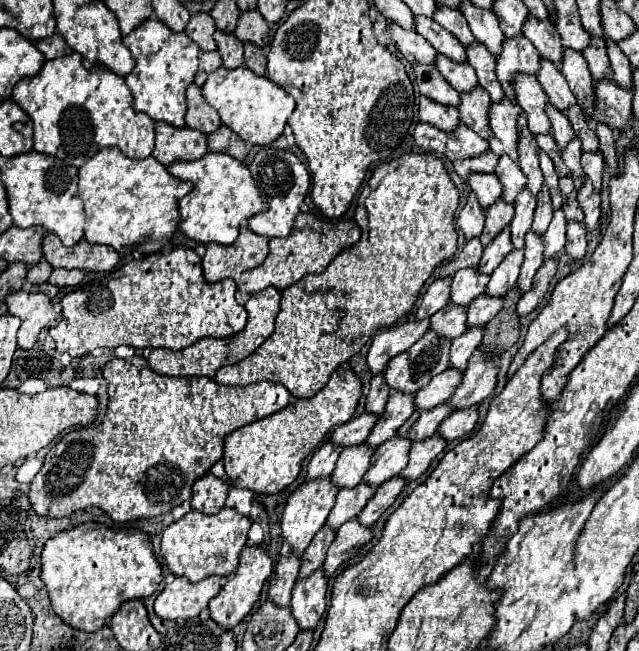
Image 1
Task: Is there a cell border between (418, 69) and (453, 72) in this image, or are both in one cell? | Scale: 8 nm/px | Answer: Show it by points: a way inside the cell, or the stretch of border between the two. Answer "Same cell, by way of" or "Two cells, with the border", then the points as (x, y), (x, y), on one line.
Two cells, with the border (435, 64), (435, 67), (437, 67), (439, 73), (460, 94)

